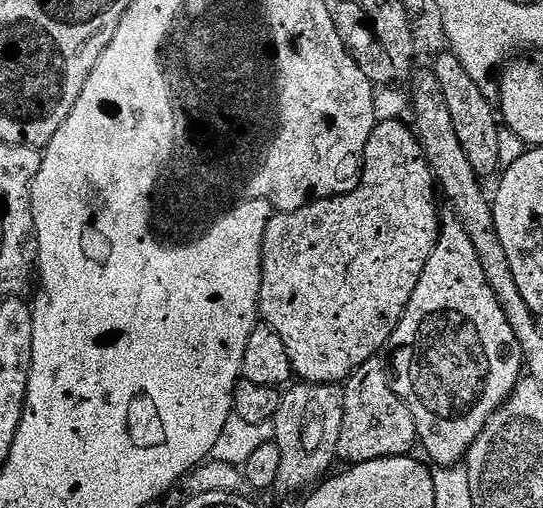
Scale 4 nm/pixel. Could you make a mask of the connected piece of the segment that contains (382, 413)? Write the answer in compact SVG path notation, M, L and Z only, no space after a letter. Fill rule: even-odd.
M374 356L367 359L359 368L355 368L344 383L343 389L343 420L339 424L339 440L337 441L338 459L346 458L346 463L366 462L376 458L386 458L392 454L409 454L412 446L417 442L415 420L411 420L411 412L407 404L394 392L391 385L387 366L380 362L380 357Z

